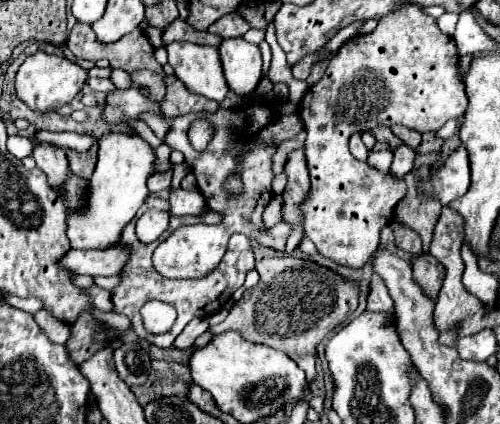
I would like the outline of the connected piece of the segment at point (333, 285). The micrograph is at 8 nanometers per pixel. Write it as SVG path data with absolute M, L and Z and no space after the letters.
M296 256L262 258L256 262L256 270L260 272L260 282L246 290L242 300L232 306L226 320L212 326L210 332L220 334L236 330L248 342L266 344L288 354L306 372L306 380L312 384L316 380L318 344L334 332L336 326L348 322L358 308L358 282L344 280L334 270Z

